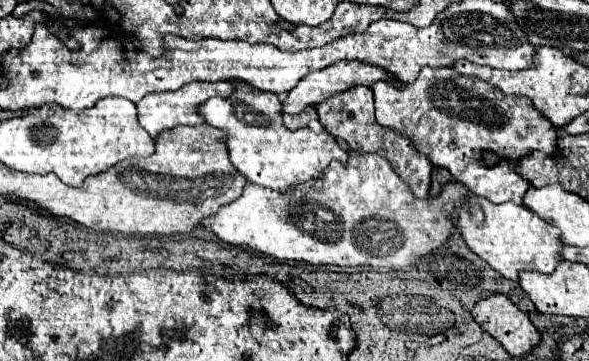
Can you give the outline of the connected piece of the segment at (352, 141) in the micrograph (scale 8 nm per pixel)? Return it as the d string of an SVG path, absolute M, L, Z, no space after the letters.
M353 87L345 93L341 93L341 95L335 95L327 101L319 103L317 113L319 113L319 121L321 121L321 125L327 133L345 141L351 151L381 155L383 159L387 159L391 163L391 167L409 185L409 189L413 189L415 197L419 197L419 199L429 197L431 171L433 171L429 159L425 159L413 147L413 143L409 139L405 139L403 135L399 135L397 131L391 131L391 129L385 129L385 127L377 125L375 115L373 115L373 93L371 93L369 87Z

